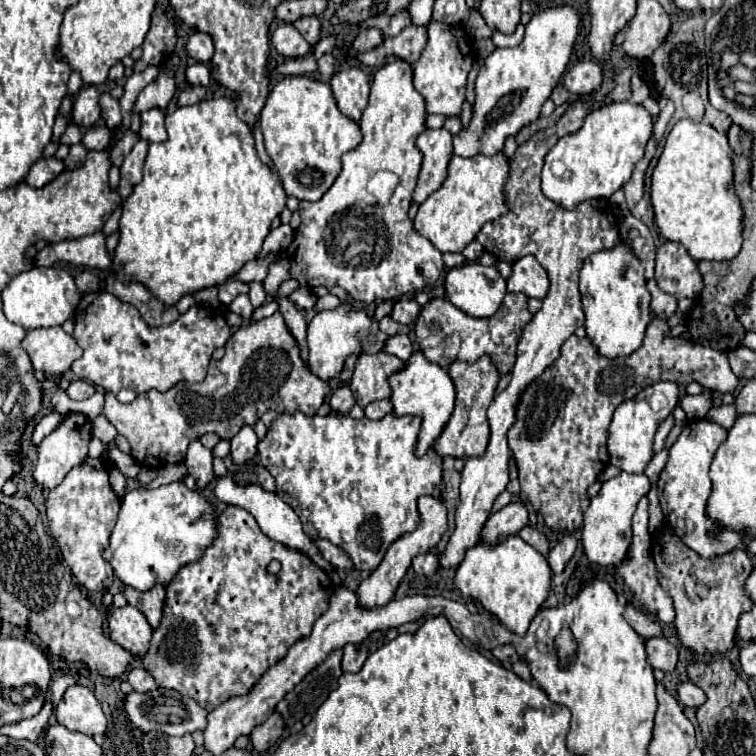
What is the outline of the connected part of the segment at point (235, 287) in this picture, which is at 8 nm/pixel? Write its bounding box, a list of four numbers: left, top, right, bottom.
[219,282,249,306]

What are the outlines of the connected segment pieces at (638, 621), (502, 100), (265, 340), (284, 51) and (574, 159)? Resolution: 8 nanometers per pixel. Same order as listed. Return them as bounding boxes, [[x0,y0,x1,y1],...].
[[625,604,663,640],[453,4,579,156],[103,312,329,468],[271,24,311,58],[541,102,653,210]]

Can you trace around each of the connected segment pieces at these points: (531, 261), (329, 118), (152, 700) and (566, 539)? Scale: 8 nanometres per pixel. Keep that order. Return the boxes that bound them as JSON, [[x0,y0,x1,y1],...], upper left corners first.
[[507,256,549,300],[261,76,363,202],[125,688,207,736],[547,534,577,574]]

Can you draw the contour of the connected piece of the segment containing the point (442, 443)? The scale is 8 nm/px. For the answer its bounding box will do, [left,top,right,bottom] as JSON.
[433,356,499,456]

